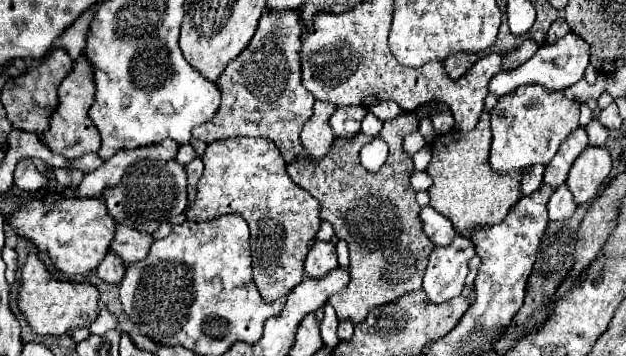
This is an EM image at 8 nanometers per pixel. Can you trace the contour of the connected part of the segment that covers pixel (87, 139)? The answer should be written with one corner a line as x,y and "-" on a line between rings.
81,53
81,57
73,65
73,71
59,85
59,107
51,117
49,131
43,133
43,141
51,151
61,153
67,159
75,159
85,153
97,153
97,149
101,145
101,137
99,137
99,133
87,113
89,107
93,105
93,97
95,97
93,65
89,63
87,55

